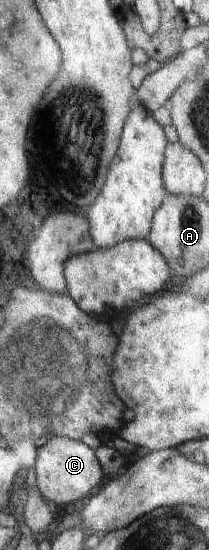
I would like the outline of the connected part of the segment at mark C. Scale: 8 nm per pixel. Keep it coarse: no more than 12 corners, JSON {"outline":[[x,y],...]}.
{"outline":[[59,435],[38,446],[40,494],[79,506],[104,476],[92,447]]}

